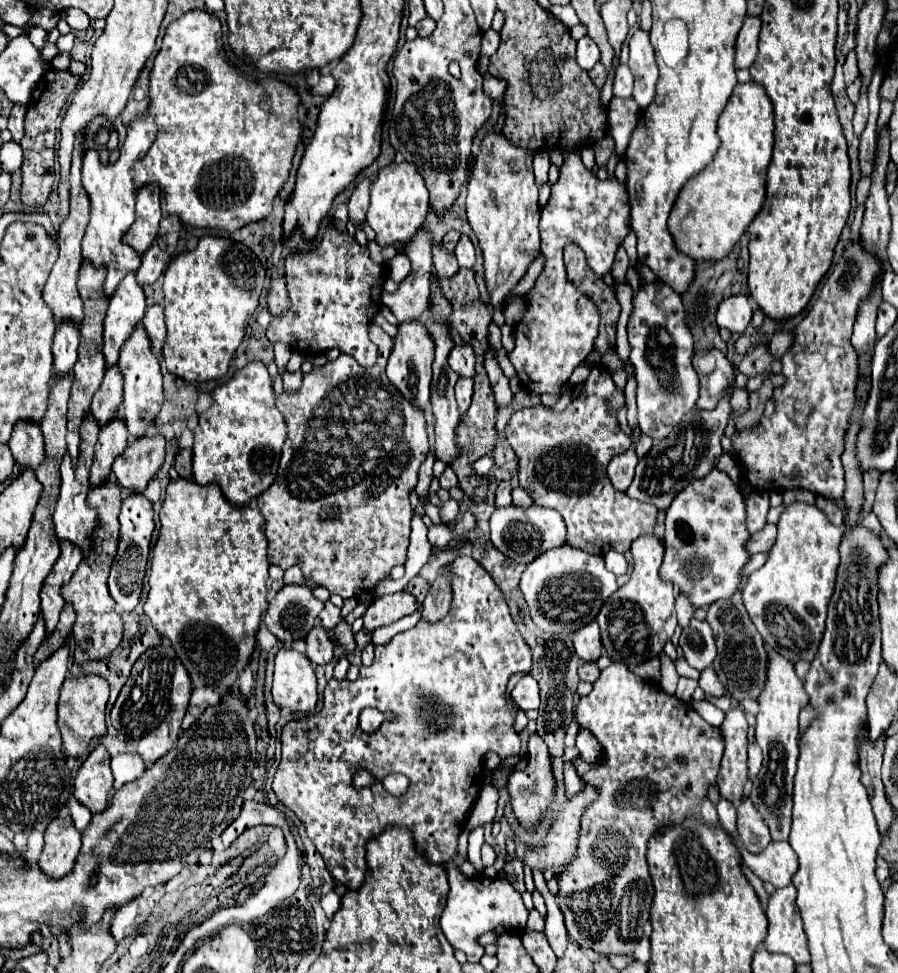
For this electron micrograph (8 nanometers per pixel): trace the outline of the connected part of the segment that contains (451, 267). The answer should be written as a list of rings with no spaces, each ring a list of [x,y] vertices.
[[[439,245],[433,247],[433,263],[435,263],[435,273],[439,277],[449,277],[449,275],[457,275],[459,265],[453,253],[447,253],[445,249],[441,249]]]

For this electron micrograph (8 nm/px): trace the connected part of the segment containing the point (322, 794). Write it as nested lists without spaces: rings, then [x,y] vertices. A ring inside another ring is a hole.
[[[457,557],[449,563],[449,569],[453,603],[443,621],[435,625],[419,621],[413,629],[395,635],[389,643],[375,645],[375,659],[369,667],[361,667],[359,679],[331,679],[325,687],[323,709],[305,719],[289,721],[281,731],[283,749],[273,791],[277,799],[301,819],[335,883],[347,889],[361,887],[367,869],[367,843],[389,825],[407,827],[413,833],[417,851],[429,863],[449,863],[457,853],[459,833],[483,783],[485,751],[495,751],[497,755],[509,751],[509,757],[515,757],[521,747],[521,739],[513,729],[519,707],[505,699],[505,691],[509,675],[517,671],[529,673],[531,649],[513,623],[503,593],[477,561]],[[365,707],[393,713],[395,719],[383,721],[373,733],[365,733],[359,727],[359,715]],[[359,769],[367,769],[375,777],[375,783],[355,789],[353,777]],[[391,773],[409,777],[407,793],[395,797],[385,791],[383,779]]]

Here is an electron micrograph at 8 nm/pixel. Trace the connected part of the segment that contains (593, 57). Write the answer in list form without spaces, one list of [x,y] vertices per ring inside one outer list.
[[[585,35],[583,39],[577,41],[577,63],[583,69],[593,69],[593,65],[599,61],[599,49],[597,45],[591,41],[589,35]]]

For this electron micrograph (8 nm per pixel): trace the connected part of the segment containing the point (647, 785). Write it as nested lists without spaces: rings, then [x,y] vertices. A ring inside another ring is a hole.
[[[611,663],[601,671],[593,683],[593,691],[579,699],[575,719],[579,727],[589,729],[603,747],[603,755],[595,765],[583,759],[573,761],[583,781],[599,787],[601,795],[583,813],[579,851],[573,865],[559,873],[557,899],[565,915],[567,931],[579,947],[589,947],[603,955],[633,955],[637,941],[643,937],[643,925],[649,919],[655,891],[647,865],[647,843],[661,827],[683,823],[695,815],[695,807],[707,799],[707,789],[717,781],[715,769],[721,765],[725,743],[719,727],[711,727],[693,707],[687,707],[687,703],[675,695],[665,695],[659,685],[645,683],[621,663]],[[689,803],[693,811],[687,811]]]

